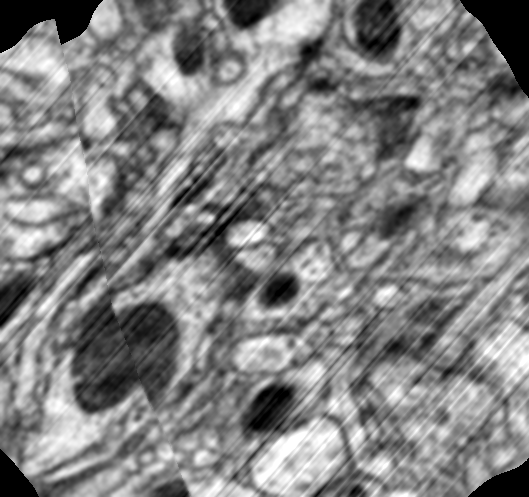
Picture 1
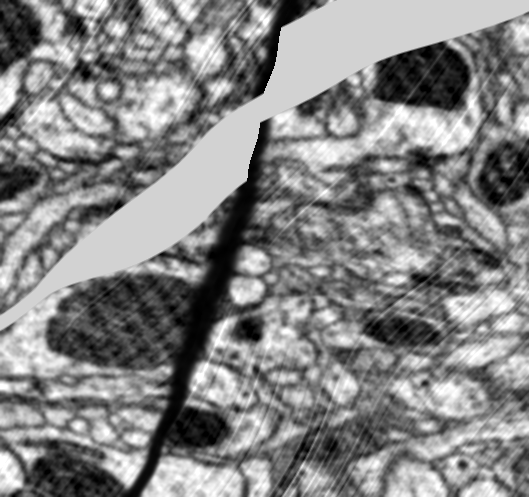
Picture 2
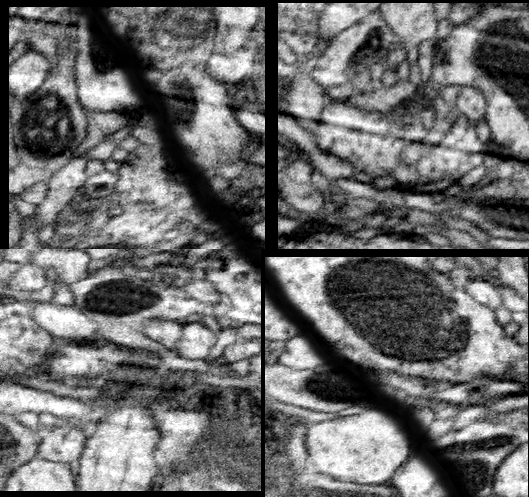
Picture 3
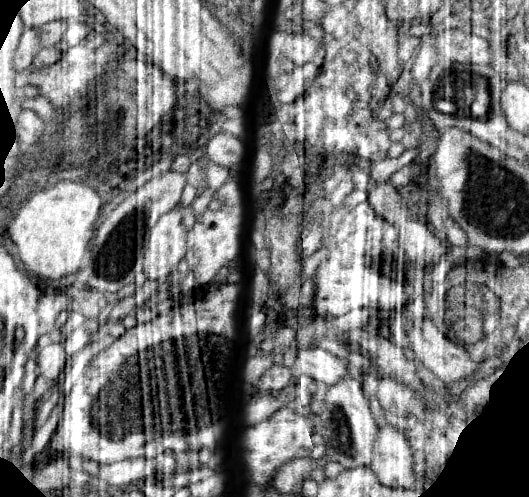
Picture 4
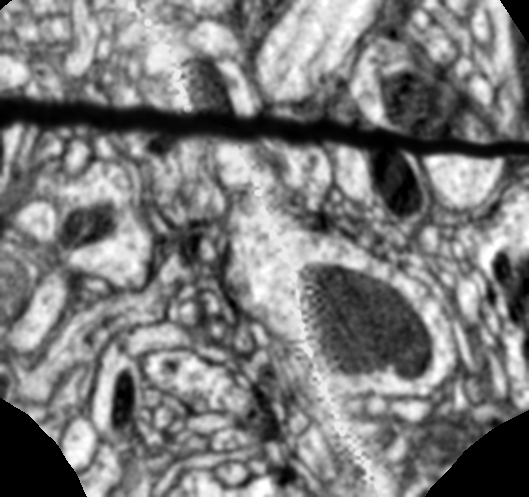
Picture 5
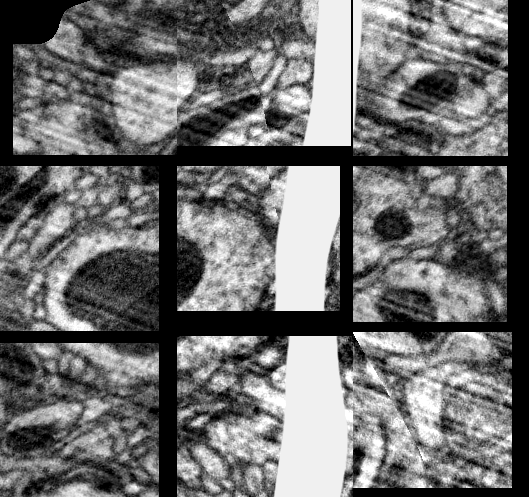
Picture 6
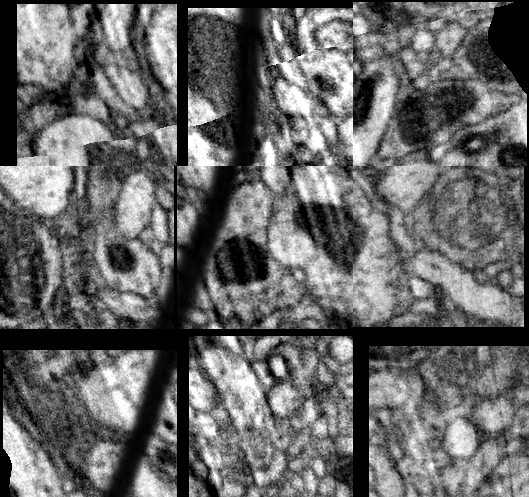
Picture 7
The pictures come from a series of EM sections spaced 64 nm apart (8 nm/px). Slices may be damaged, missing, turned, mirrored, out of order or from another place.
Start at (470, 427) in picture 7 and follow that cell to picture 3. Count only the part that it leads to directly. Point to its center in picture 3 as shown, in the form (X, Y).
(28, 74)

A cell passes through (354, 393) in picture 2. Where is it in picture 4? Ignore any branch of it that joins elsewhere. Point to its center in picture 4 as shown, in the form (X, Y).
(224, 151)

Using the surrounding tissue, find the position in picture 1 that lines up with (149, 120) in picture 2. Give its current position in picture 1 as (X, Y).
(78, 181)

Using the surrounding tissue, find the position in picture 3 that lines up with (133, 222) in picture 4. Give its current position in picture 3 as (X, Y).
(313, 388)

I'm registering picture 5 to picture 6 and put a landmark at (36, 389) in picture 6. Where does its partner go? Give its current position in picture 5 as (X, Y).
(398, 449)

